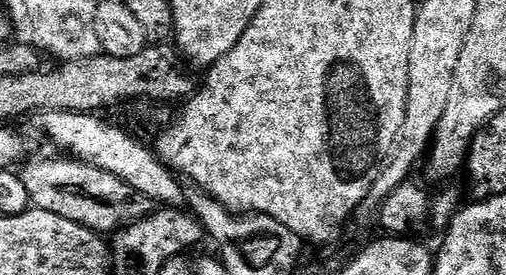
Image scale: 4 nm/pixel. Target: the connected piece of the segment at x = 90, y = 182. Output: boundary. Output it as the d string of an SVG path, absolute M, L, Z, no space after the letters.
M29 158L19 168L20 180L22 185L26 185L26 193L35 210L58 213L58 217L66 217L66 221L78 221L78 225L97 233L115 233L121 227L128 227L152 214L152 199L126 185L122 177L114 177L114 173L81 163L78 159L60 158L64 159Z

